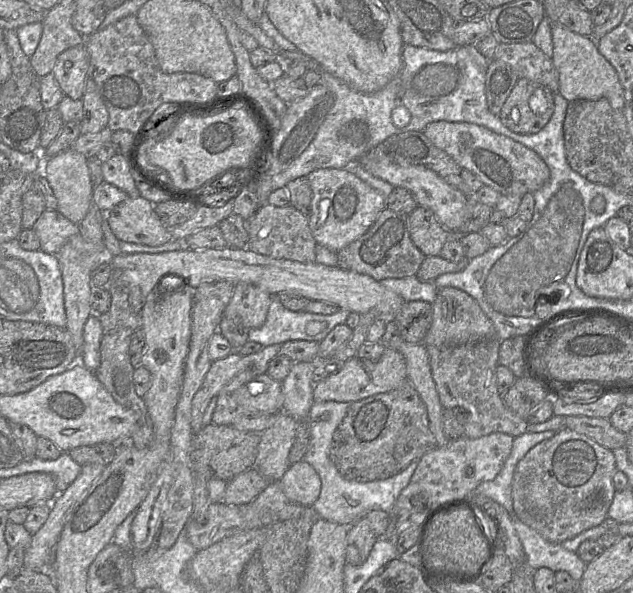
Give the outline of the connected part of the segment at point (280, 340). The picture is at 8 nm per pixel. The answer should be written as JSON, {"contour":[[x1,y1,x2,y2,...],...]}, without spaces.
{"contour":[[273,296,265,324,261,328,248,331,248,341,256,342,264,347,282,345,289,341,321,342,337,325,346,323,350,312,339,309,331,315,321,315,306,311,290,311]]}

